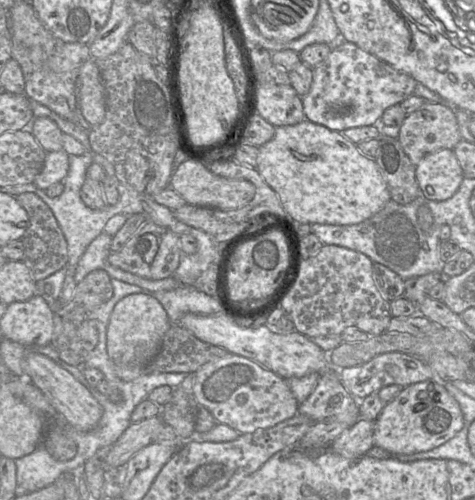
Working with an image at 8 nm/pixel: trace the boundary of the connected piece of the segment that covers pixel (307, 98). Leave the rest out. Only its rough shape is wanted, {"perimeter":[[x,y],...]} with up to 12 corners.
{"perimeter":[[343,39],[312,68],[307,120],[376,125],[417,81]]}

